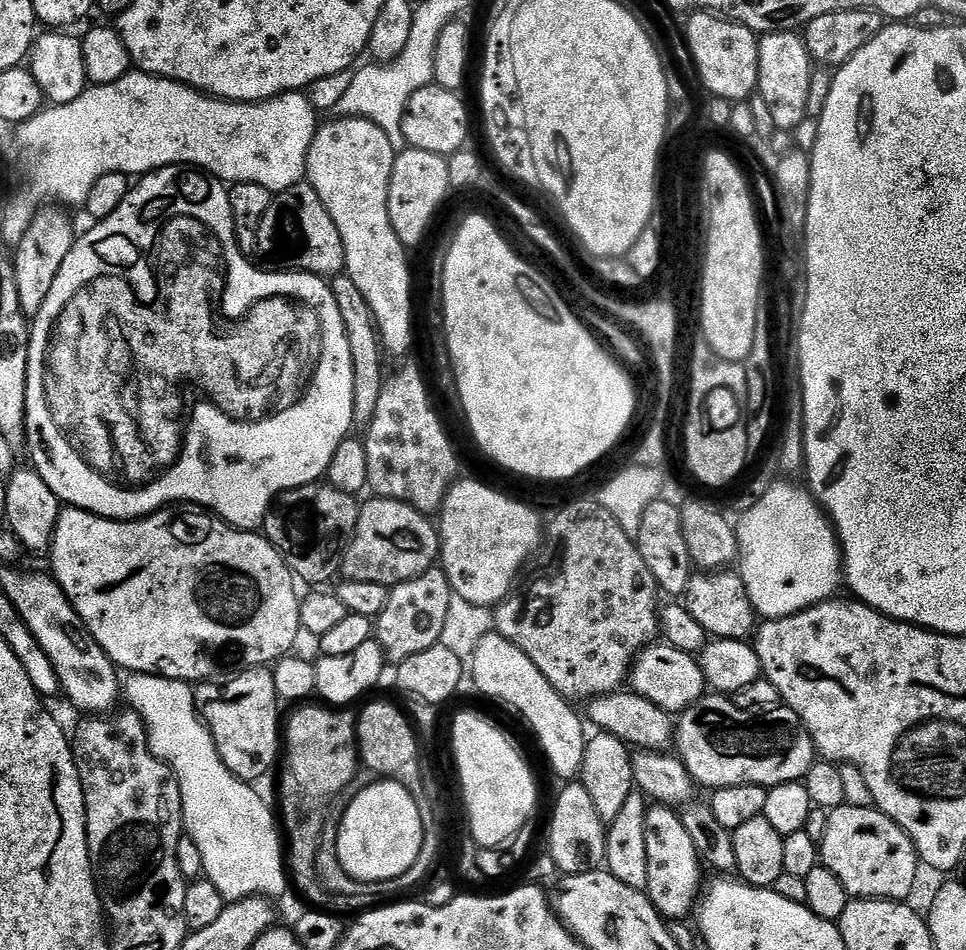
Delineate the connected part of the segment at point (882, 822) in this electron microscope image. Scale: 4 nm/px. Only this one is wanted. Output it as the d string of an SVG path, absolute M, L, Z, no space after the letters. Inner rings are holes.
M845 806L831 809L828 825L824 828L824 841L820 844L823 867L829 868L842 882L849 897L862 900L909 899L916 884L918 857L912 839L884 812L859 812Z

